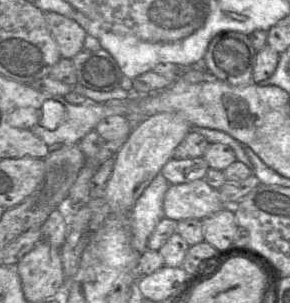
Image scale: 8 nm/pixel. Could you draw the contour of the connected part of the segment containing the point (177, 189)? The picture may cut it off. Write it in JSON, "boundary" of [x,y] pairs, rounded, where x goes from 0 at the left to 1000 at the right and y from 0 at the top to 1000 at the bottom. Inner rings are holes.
{"boundary":[[[703,591],[590,607],[562,660],[569,716],[607,729],[703,723],[776,680],[752,624],[728,617]]]}

